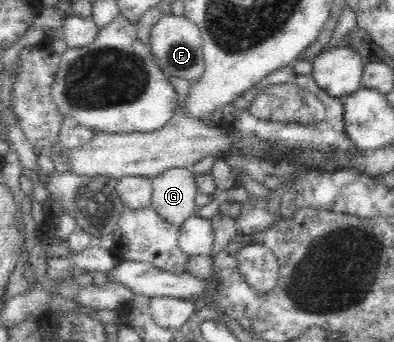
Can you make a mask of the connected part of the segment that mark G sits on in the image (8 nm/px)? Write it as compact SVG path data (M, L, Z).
M191 167L167 169L152 178L151 206L163 221L166 221L169 225L174 225L178 229L188 221L189 217L196 216L196 210L198 209L194 204L197 187L191 170Z

